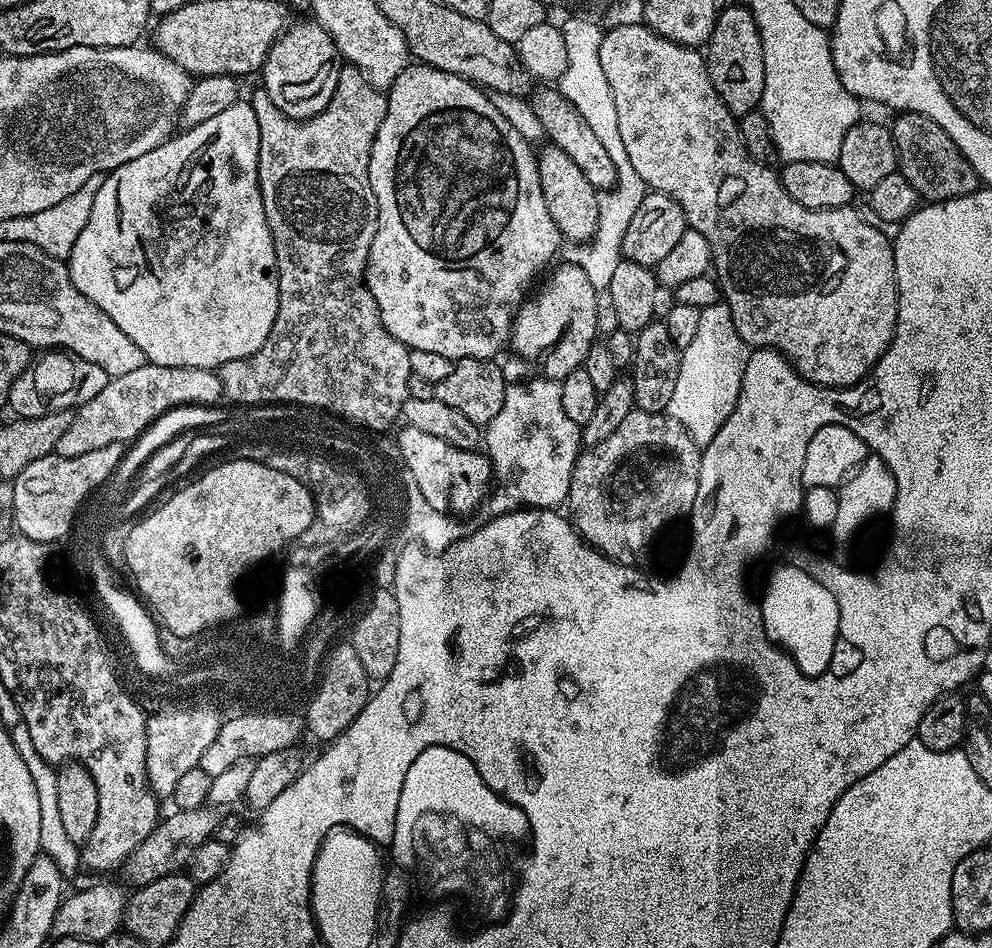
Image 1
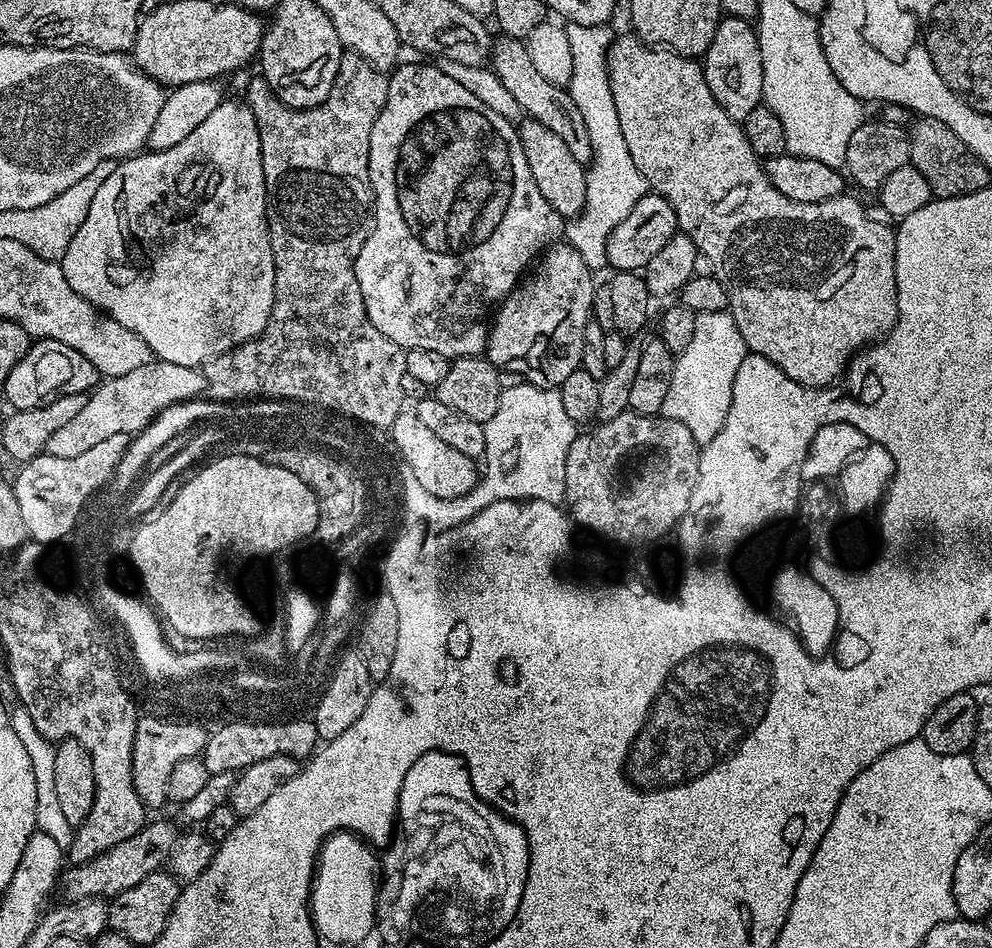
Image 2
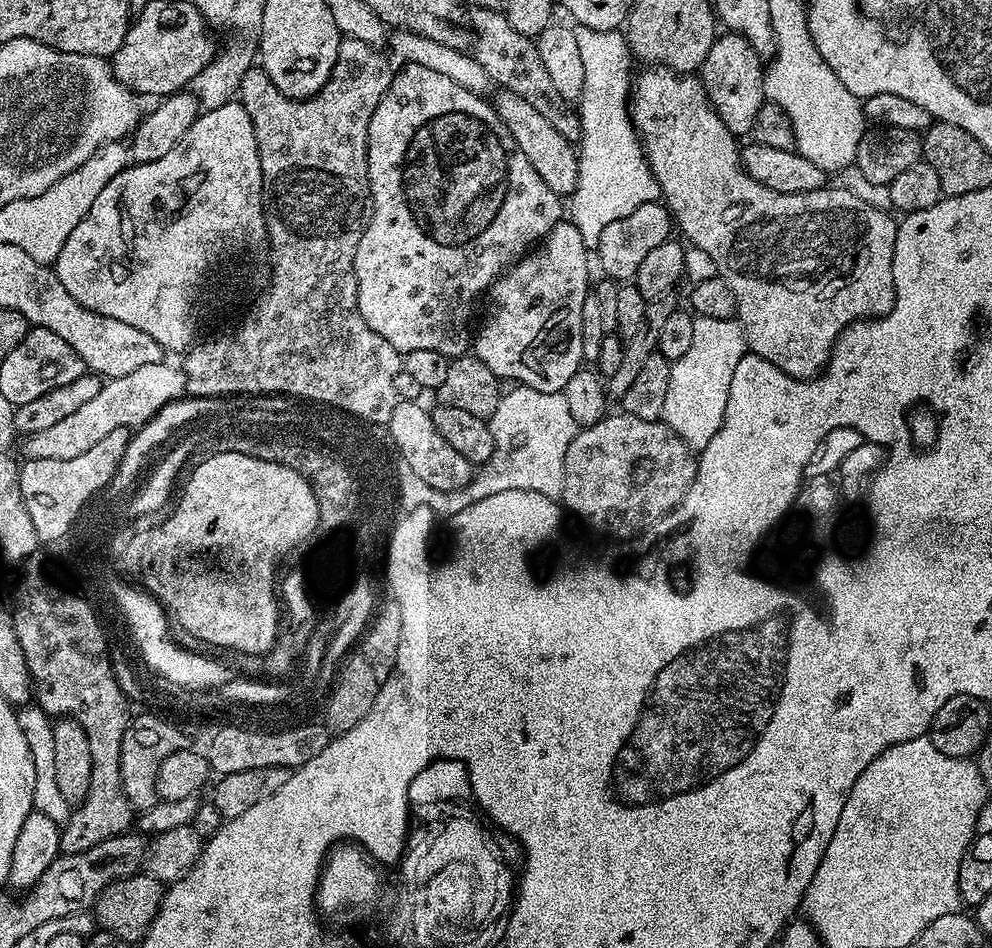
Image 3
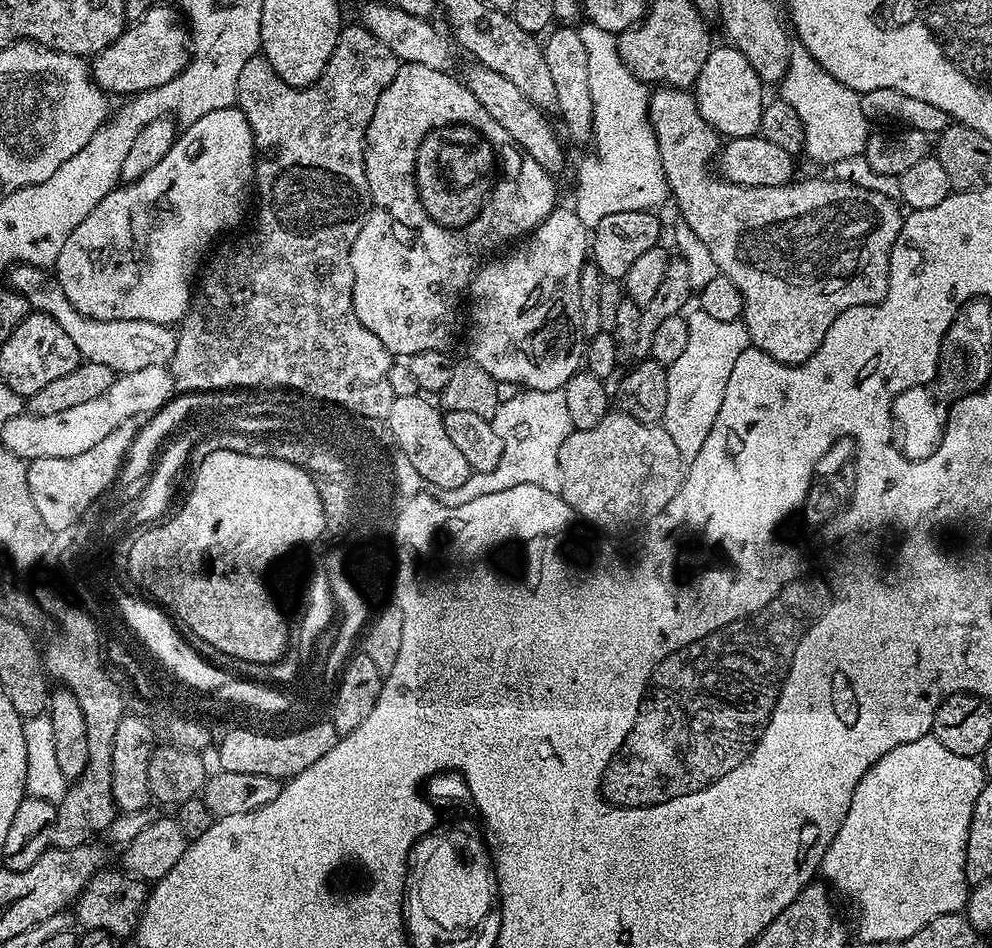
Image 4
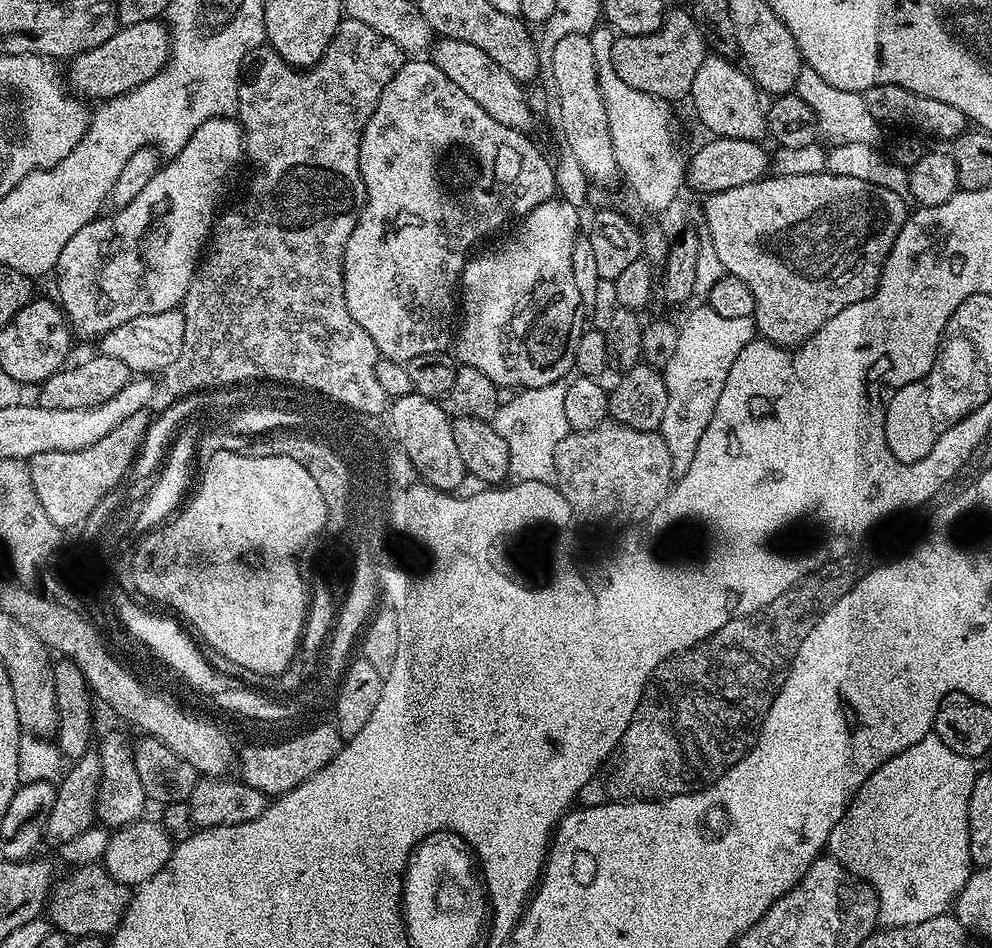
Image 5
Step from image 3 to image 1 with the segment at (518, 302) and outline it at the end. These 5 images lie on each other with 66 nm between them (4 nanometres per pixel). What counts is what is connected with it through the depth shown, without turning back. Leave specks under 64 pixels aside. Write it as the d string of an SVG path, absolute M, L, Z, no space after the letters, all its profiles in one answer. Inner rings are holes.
M575 262L562 265L540 289L538 288L525 299L512 318L510 348L513 348L522 359L529 360L540 371L537 373L542 374L543 379L562 381L566 378L566 374L583 365L590 346L597 343L596 294L598 289L590 286L590 278L582 274L582 270Z

